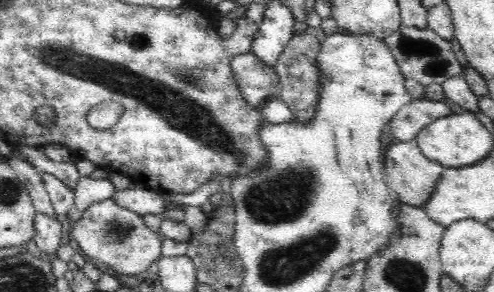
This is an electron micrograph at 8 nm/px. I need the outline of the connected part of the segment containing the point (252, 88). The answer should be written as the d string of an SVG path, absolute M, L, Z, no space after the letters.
M253 52L235 56L231 67L250 106L260 107L267 100L281 95L282 83L275 66L266 64Z

